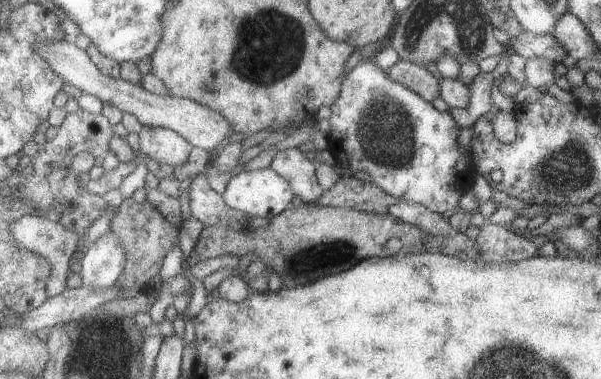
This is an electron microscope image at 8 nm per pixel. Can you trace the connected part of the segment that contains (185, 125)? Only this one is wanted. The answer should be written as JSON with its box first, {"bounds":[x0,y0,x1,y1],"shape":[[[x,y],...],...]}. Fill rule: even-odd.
{"bounds":[36,38,234,154],"shape":[[[68,38],[66,41],[59,39],[40,41],[36,51],[52,65],[52,69],[55,69],[56,73],[59,73],[66,82],[77,86],[82,92],[92,94],[103,104],[112,103],[114,107],[122,109],[124,113],[136,115],[143,125],[148,125],[152,129],[156,129],[156,127],[173,129],[176,133],[187,138],[193,146],[201,147],[210,154],[234,133],[234,125],[230,123],[230,119],[226,119],[222,113],[218,113],[206,105],[171,95],[156,95],[141,85],[126,81],[122,77],[116,78],[106,75],[99,68],[99,65],[92,61],[87,50],[80,49],[72,38]]]}

